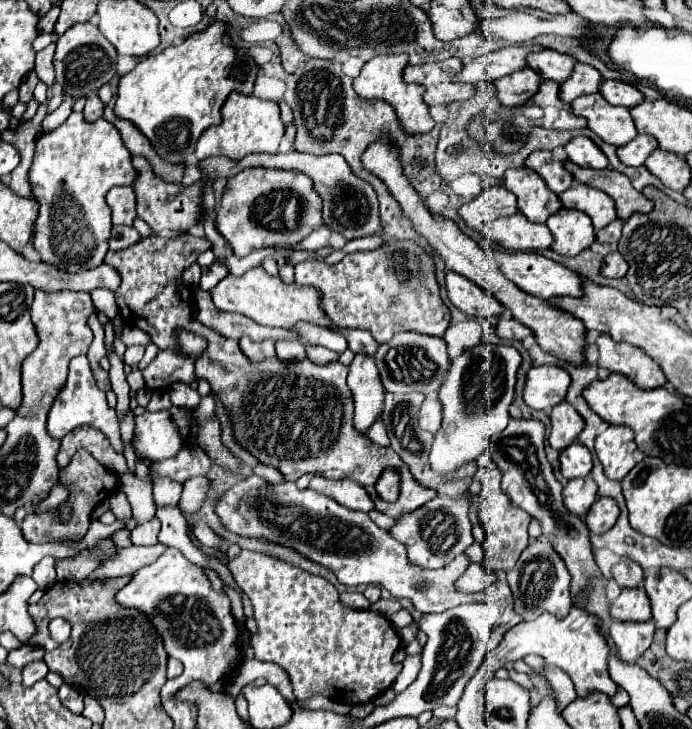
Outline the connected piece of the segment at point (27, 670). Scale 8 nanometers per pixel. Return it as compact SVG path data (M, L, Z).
M40 660L40 662L32 662L28 666L22 668L22 684L24 686L32 686L34 682L42 680L48 674L48 666Z

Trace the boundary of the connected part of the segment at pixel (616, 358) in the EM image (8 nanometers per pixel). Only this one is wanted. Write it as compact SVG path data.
M598 334L596 346L600 352L598 368L620 372L640 388L664 386L666 376L662 368L650 356L646 356L646 352L642 352L638 346L632 346L626 342L614 342L606 334Z

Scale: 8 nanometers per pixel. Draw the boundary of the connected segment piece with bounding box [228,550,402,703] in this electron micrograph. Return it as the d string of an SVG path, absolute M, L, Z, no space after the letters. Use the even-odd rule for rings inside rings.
M242 550L234 560L228 560L228 568L236 584L248 594L254 608L256 632L250 634L254 658L264 662L276 662L278 666L282 666L290 676L296 700L304 702L318 694L326 698L342 696L343 700L347 694L347 699L352 697L353 702L364 703L392 686L402 670L402 664L392 662L392 656L400 646L400 636L396 634L390 620L386 624L386 618L382 614L344 606L340 602L338 590L326 578L314 576L270 554Z

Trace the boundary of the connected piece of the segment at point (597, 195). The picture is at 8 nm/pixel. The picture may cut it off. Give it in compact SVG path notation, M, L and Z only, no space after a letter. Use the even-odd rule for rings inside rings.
M576 182L572 188L560 194L560 202L564 208L576 208L586 212L592 218L592 224L596 230L602 230L612 220L616 220L614 200L610 200L610 196L586 184Z

